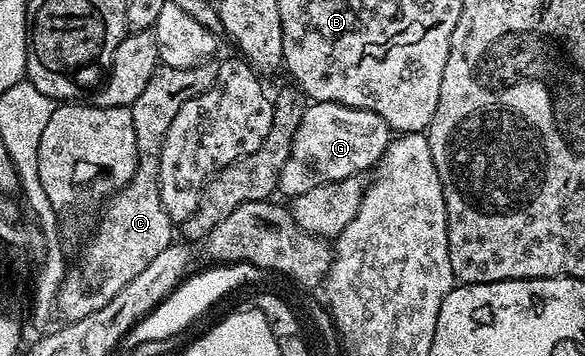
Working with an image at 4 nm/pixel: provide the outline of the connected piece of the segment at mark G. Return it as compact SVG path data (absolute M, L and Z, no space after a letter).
M313 103L302 113L302 125L294 133L294 141L290 145L290 155L286 157L286 165L282 165L280 174L279 194L295 197L314 189L317 185L326 185L330 181L342 181L351 175L358 175L375 168L381 156L388 148L390 129L378 113L366 109L354 109L341 103Z

